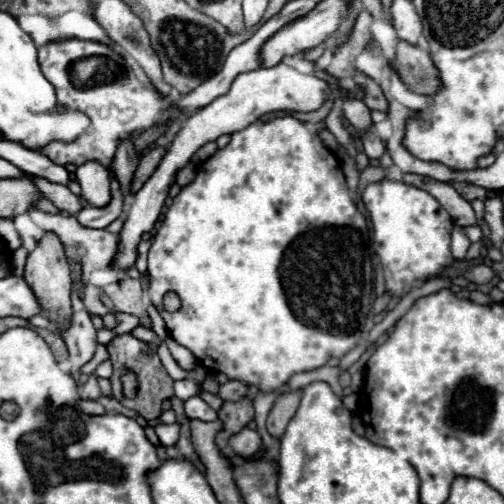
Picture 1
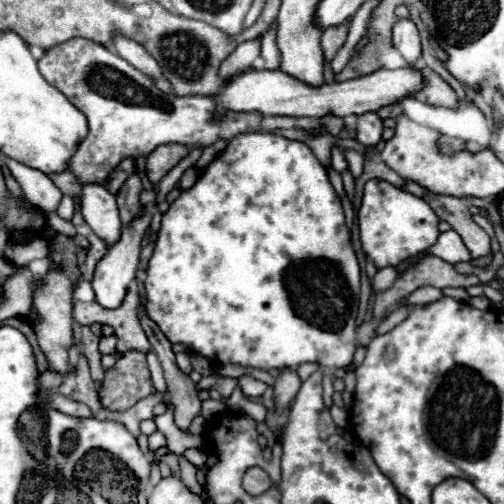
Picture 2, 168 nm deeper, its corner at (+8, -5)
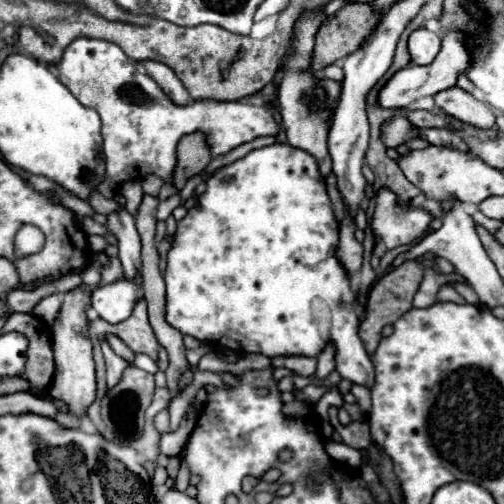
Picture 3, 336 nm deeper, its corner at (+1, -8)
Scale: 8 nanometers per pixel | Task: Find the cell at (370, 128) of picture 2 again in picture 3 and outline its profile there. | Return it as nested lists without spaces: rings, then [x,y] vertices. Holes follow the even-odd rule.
[[[403,114],[385,122],[385,126],[383,126],[383,140],[385,140],[385,144],[389,148],[399,148],[405,142],[409,142],[411,138],[419,138],[419,128],[413,126],[409,122],[409,118],[405,118]]]

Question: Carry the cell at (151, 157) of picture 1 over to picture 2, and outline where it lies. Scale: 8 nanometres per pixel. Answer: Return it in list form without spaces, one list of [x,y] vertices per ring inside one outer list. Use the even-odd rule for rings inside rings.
[[[168,143],[168,145],[156,147],[146,159],[146,175],[148,175],[150,183],[156,185],[186,153],[188,153],[188,147],[178,145],[178,143]]]

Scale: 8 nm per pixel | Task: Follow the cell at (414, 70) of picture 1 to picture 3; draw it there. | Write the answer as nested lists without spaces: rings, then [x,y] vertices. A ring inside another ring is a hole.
[[[457,86],[435,94],[435,102],[443,112],[455,116],[457,120],[461,120],[465,124],[471,124],[471,126],[483,128],[483,130],[495,126],[495,114],[491,112],[491,108],[485,102],[475,100],[469,92],[461,90]]]

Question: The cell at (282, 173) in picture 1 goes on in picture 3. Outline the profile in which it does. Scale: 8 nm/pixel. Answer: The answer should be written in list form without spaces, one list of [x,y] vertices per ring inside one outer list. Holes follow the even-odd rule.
[[[271,144],[259,150],[251,150],[245,158],[217,170],[209,180],[207,180],[207,190],[199,196],[199,208],[191,208],[187,216],[177,222],[177,234],[173,240],[173,248],[169,250],[167,256],[167,270],[165,270],[165,282],[167,282],[167,322],[177,328],[181,334],[195,336],[197,340],[207,340],[211,344],[219,344],[221,348],[229,350],[241,350],[243,354],[257,352],[265,356],[317,356],[325,344],[331,340],[335,342],[337,354],[337,372],[341,378],[361,384],[371,388],[375,384],[375,368],[365,352],[365,346],[359,338],[359,318],[355,314],[355,294],[351,290],[349,278],[345,268],[335,256],[337,242],[339,242],[339,224],[333,216],[331,202],[325,190],[323,180],[319,180],[319,170],[315,168],[315,160],[307,156],[307,152],[295,152],[289,144]]]

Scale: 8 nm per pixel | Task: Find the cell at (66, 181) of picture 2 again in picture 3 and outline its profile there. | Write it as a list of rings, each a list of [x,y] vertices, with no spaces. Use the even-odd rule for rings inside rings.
[[[93,192],[93,194],[91,194],[89,204],[91,204],[99,214],[105,214],[105,216],[109,216],[109,214],[113,214],[113,212],[117,212],[117,210],[121,208],[121,204],[119,204],[119,202],[109,200],[109,198],[101,196],[99,192]]]

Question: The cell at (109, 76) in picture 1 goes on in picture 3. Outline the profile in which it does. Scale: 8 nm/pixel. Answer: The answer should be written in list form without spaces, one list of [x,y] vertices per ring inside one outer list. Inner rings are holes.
[[[77,38],[67,46],[57,68],[61,72],[59,80],[73,92],[73,96],[81,104],[95,108],[101,116],[107,180],[99,184],[99,192],[107,198],[113,198],[117,186],[127,180],[143,180],[149,174],[155,174],[161,180],[171,180],[177,166],[177,144],[181,136],[195,130],[205,132],[215,156],[227,154],[257,136],[277,136],[279,132],[279,124],[265,106],[217,100],[197,100],[187,106],[173,104],[157,82],[143,74],[113,42]]]

